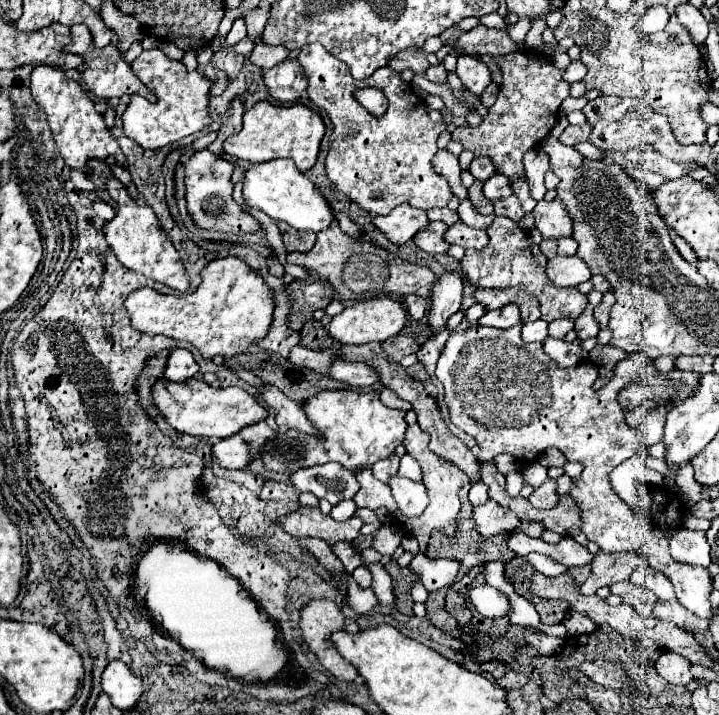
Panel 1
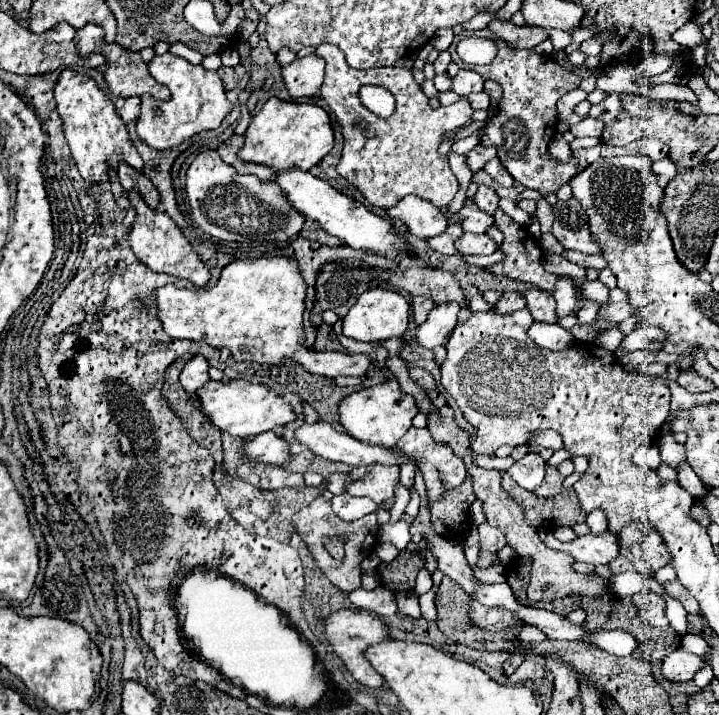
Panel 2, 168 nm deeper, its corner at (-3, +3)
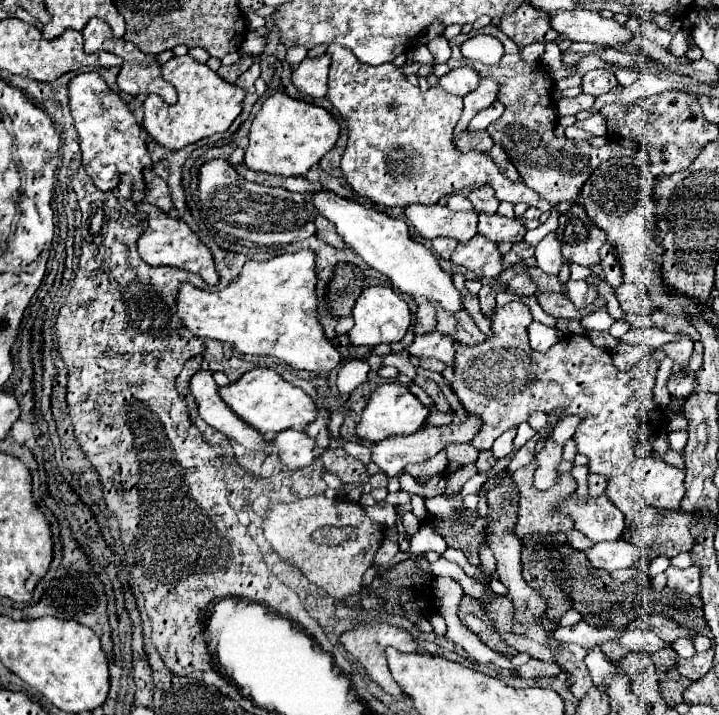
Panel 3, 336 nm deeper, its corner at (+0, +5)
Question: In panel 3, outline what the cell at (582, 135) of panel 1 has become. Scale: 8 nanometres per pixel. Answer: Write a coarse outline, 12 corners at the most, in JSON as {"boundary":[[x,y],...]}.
{"boundary":[[601,114],[587,120],[577,120],[575,126],[591,132],[593,136],[605,136],[607,126]]}

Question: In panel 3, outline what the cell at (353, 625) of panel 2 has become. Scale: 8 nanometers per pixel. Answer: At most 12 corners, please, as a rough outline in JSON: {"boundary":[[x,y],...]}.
{"boundary":[[357,624],[339,644],[377,686],[403,696],[385,648],[417,652],[413,636],[391,624]]}

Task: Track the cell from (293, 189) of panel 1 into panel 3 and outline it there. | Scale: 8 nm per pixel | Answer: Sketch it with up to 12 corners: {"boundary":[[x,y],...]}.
{"boundary":[[305,194],[345,244],[417,300],[463,308],[451,276],[405,220]]}

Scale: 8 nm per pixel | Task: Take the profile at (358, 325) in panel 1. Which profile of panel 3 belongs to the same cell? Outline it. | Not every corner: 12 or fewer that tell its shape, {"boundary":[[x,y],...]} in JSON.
{"boundary":[[365,288],[353,308],[355,346],[391,344],[411,324],[393,288]]}

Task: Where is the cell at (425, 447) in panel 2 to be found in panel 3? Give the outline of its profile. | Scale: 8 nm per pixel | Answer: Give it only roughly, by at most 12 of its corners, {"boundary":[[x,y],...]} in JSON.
{"boundary":[[447,444],[447,462],[457,468],[475,462],[479,452],[471,444]]}

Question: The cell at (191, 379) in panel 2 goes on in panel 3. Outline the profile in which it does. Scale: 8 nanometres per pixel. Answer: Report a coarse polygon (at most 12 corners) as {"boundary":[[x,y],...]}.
{"boundary":[[197,370],[189,390],[209,426],[251,450],[267,444],[219,400],[211,370]]}

